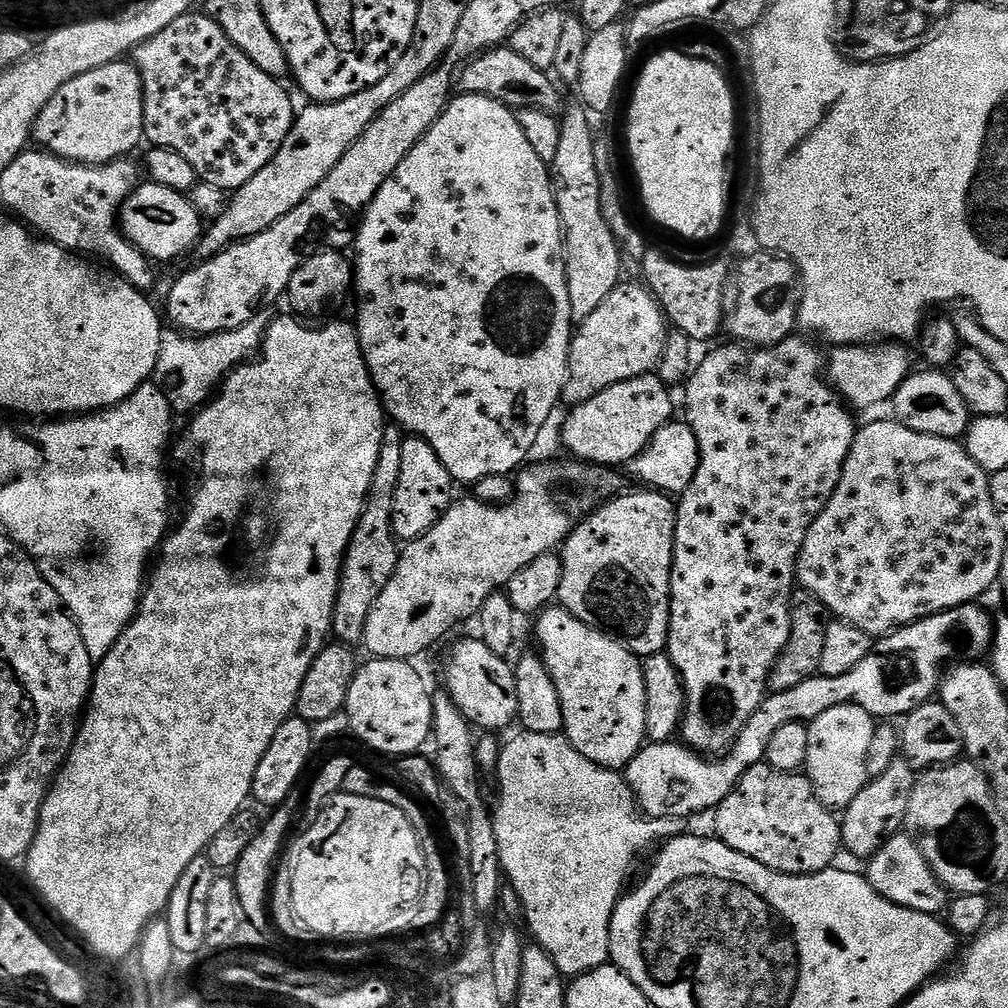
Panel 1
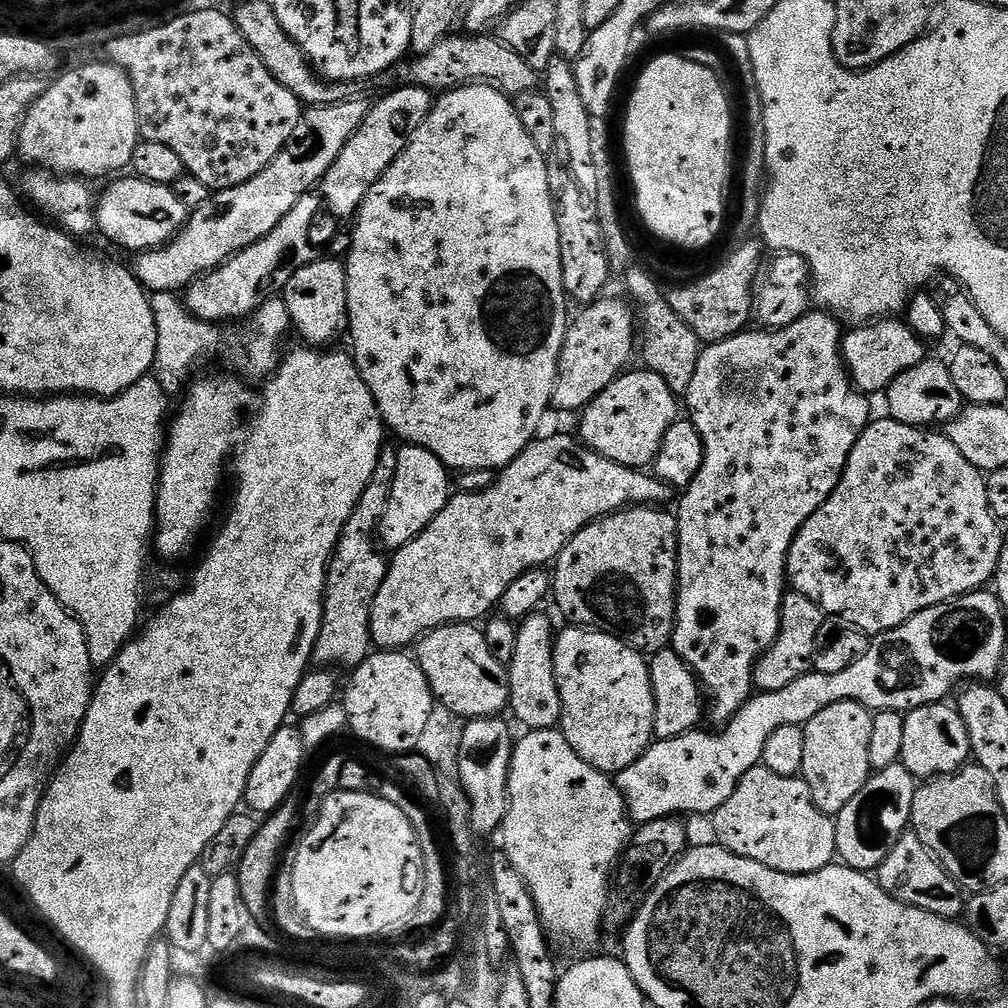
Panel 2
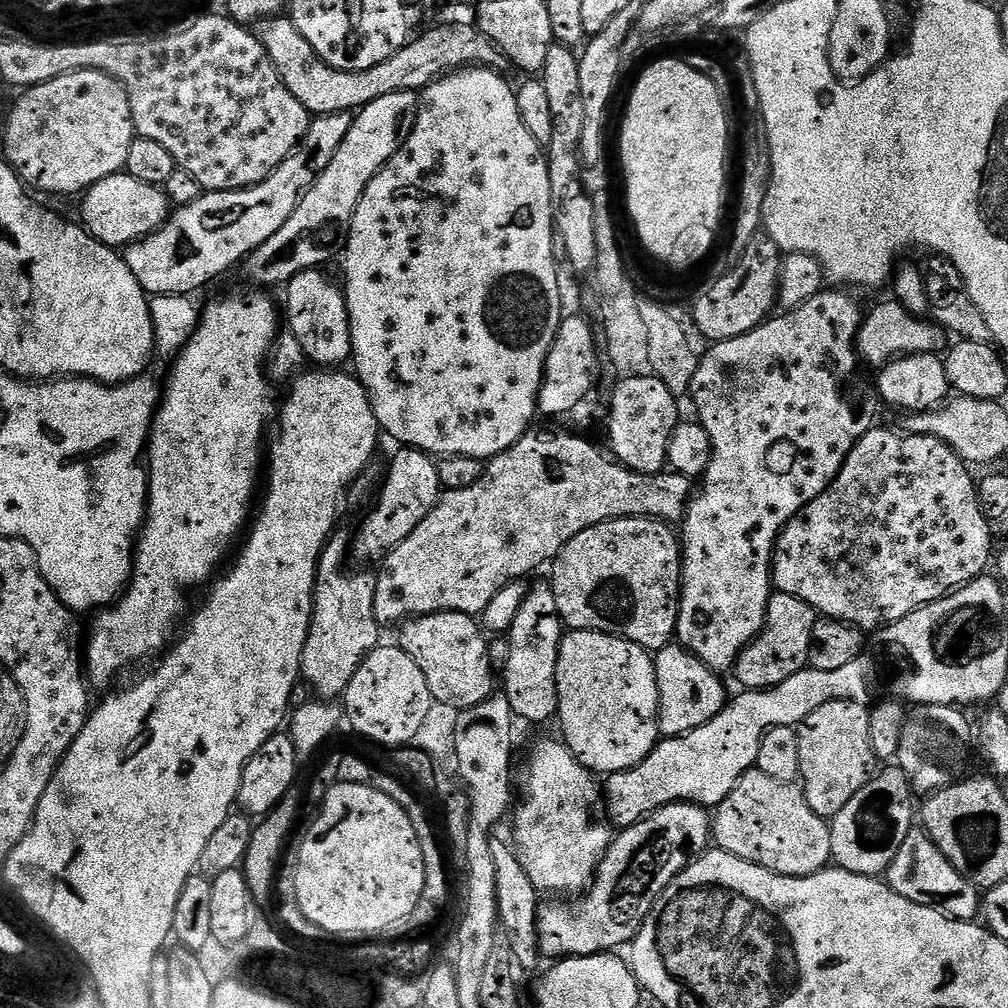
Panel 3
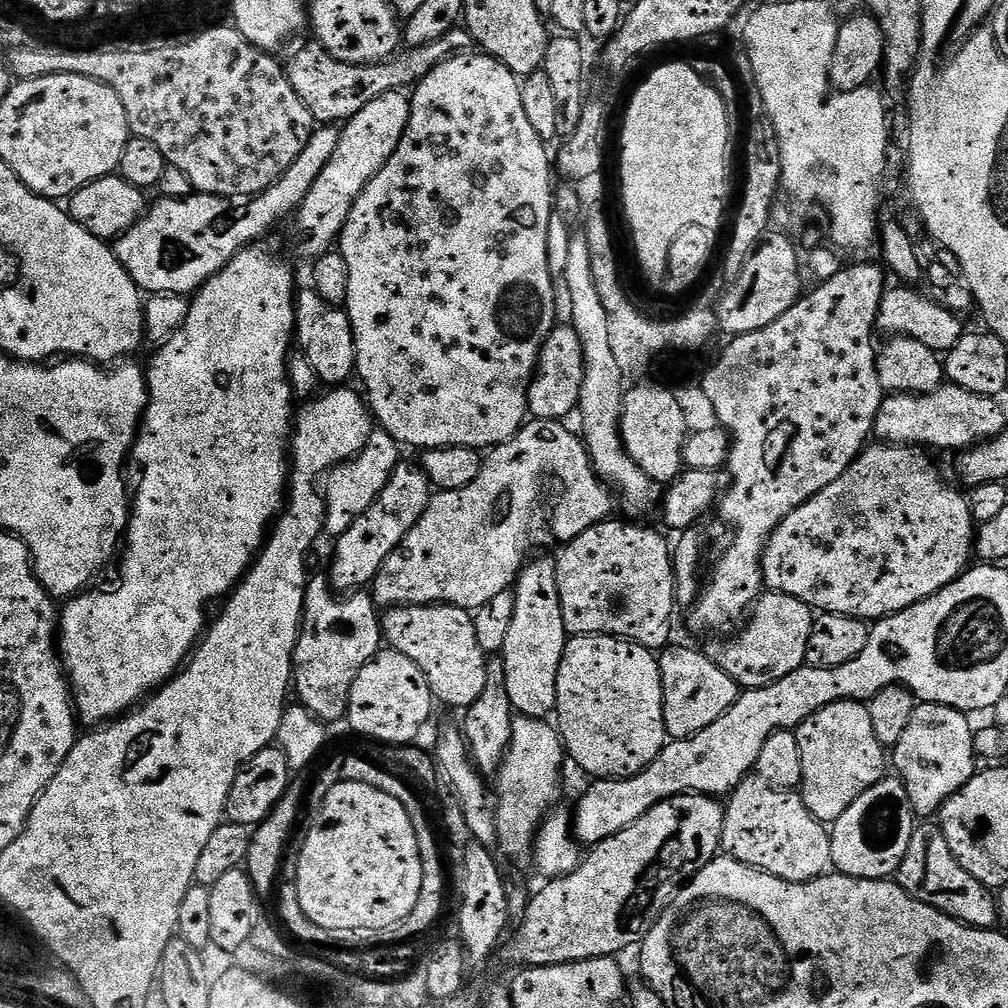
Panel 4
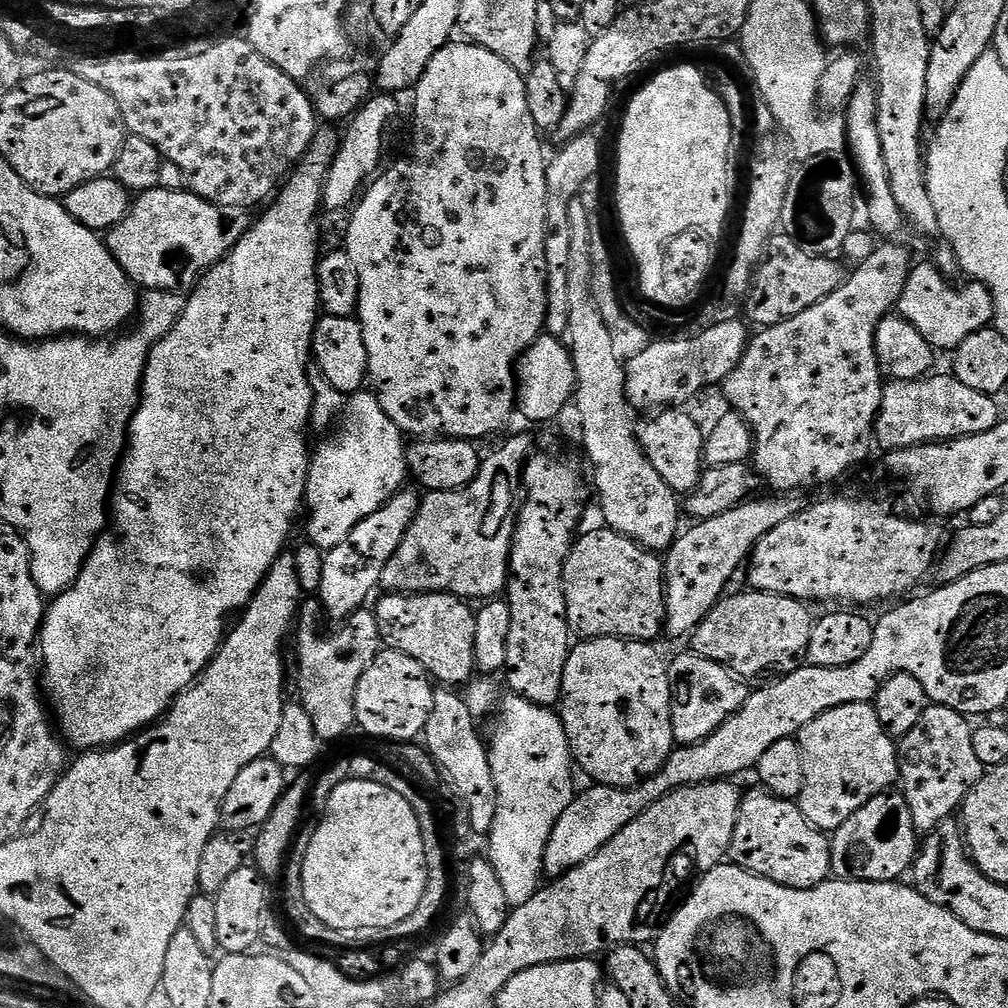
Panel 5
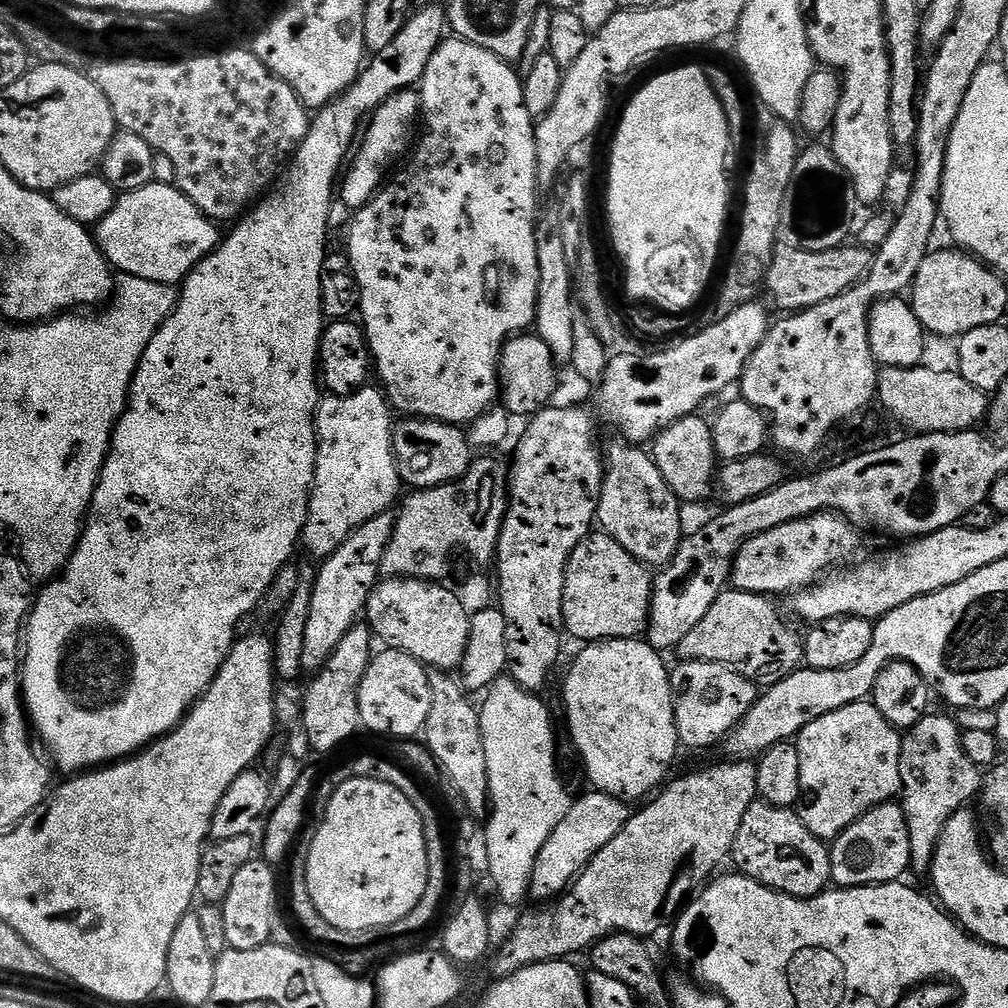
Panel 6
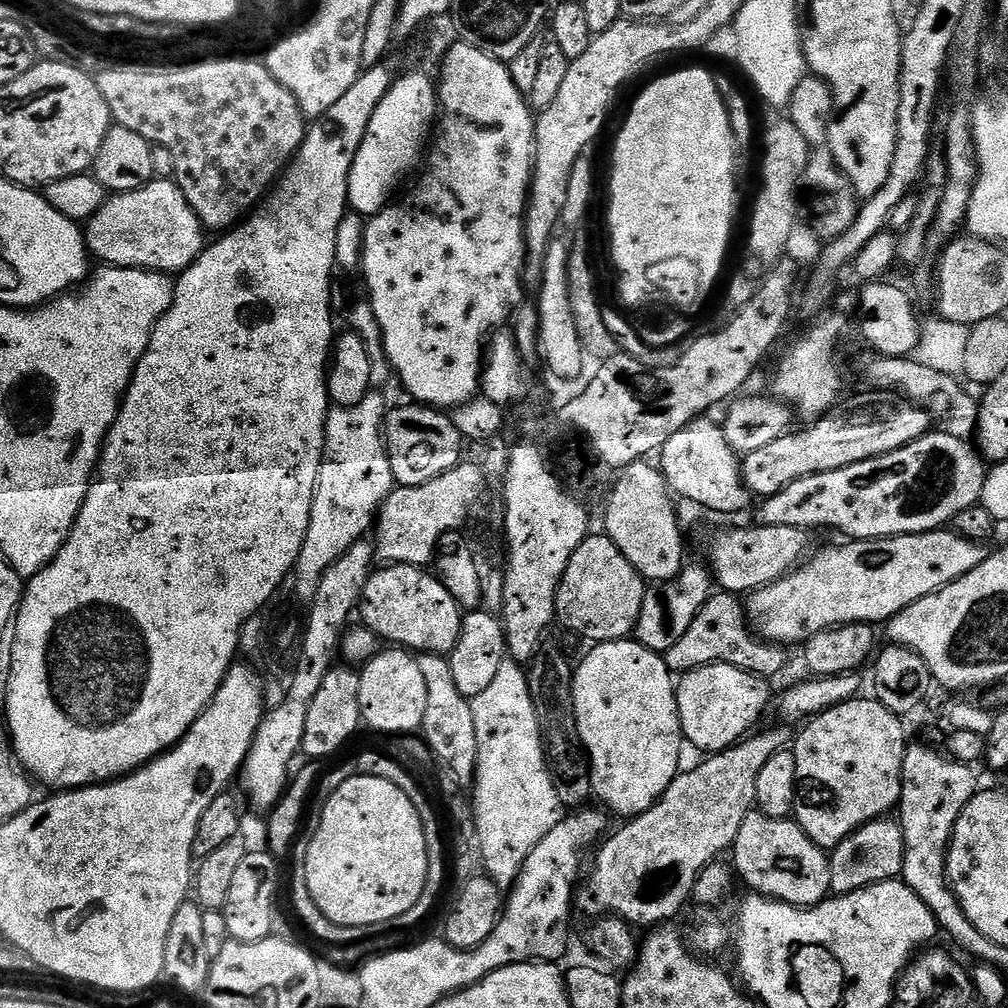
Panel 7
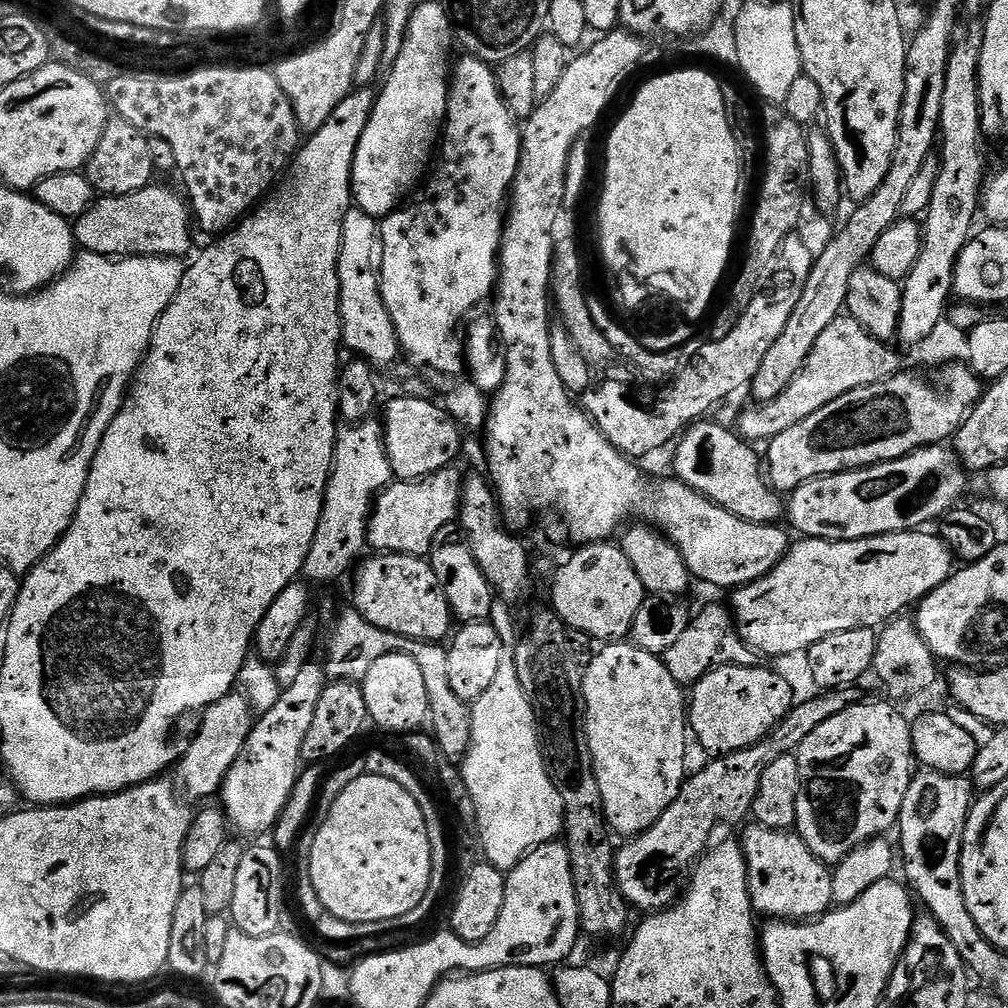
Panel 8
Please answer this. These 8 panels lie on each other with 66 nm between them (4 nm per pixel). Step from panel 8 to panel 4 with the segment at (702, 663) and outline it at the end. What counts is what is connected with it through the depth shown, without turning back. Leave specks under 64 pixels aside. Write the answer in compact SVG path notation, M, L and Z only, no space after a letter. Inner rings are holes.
M768 590L752 605L746 623L739 631L727 638L707 641L706 655L726 670L741 689L765 688L805 667L806 646L815 621L814 610L806 602L790 598L790 594Z

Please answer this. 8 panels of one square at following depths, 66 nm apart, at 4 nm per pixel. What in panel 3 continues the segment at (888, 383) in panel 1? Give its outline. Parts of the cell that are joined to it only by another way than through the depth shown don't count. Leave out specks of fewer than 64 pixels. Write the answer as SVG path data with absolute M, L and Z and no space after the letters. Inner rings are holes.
M888 298L885 304L877 308L867 309L866 315L860 321L860 333L856 336L856 350L860 353L861 361L873 370L879 370L901 356L914 354L940 354L945 351L946 332L939 324L929 322L925 317L915 316L907 312L895 298Z

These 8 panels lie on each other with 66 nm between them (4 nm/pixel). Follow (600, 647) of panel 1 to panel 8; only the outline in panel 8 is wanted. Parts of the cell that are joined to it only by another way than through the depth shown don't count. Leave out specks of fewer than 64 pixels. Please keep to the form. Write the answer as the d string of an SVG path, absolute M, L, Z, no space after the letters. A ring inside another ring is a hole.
M608 642L601 648L604 649L589 664L586 664L582 672L584 678L584 699L582 701L584 729L586 730L586 738L590 746L594 774L598 778L598 790L602 794L605 821L615 835L617 832L618 835L624 836L623 838L631 838L641 836L646 829L654 826L654 822L658 822L658 818L662 818L662 814L670 806L670 802L674 802L674 798L678 798L680 787L684 785L686 779L684 763L688 760L688 740L690 744L690 725L688 723L688 709L686 707L686 692L681 684L674 682L674 678L670 678L670 670L666 670L661 657L650 654L641 648L635 648L631 642Z

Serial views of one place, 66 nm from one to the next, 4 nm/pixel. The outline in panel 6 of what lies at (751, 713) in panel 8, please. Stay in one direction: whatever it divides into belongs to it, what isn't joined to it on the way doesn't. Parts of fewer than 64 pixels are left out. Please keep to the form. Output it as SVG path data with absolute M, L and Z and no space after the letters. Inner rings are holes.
M686 660L677 663L677 668L671 669L672 701L674 702L674 718L676 729L680 735L680 743L687 748L712 748L721 743L729 732L735 730L746 718L746 714L758 699L758 686L752 680L745 678L743 671L729 668L727 664L702 662L701 660Z

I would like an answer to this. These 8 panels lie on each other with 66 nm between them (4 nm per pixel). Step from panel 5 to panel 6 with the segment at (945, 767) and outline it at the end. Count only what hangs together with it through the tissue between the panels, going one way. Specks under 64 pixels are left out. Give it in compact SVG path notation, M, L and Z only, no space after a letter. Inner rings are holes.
M929 714L903 733L900 741L900 786L906 826L910 830L911 871L927 873L946 822L967 800L977 799L982 770L964 751L962 729L951 716Z

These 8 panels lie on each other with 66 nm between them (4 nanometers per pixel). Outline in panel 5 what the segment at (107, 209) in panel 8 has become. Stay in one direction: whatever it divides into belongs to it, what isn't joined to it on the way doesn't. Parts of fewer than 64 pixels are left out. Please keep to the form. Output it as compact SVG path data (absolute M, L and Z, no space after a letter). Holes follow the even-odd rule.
M159 187L139 193L131 201L122 222L118 222L108 229L106 243L110 254L114 254L118 266L122 266L122 270L133 284L144 290L180 292L181 290L191 289L207 269L213 268L218 261L224 259L231 248L246 235L249 227L249 209L219 209L215 204L198 198L193 192L187 190L171 192Z

